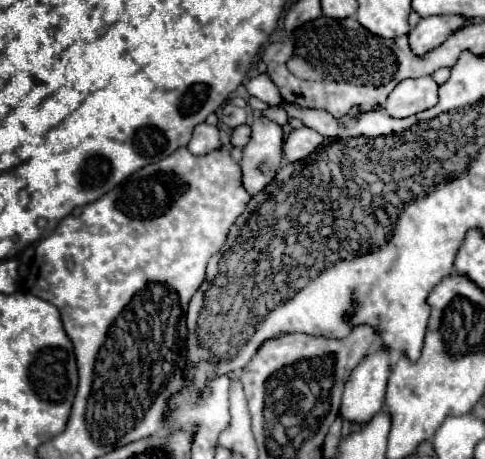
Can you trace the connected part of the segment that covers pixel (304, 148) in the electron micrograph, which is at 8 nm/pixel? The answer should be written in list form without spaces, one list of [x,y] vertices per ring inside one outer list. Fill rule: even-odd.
[[[307,126],[295,128],[295,130],[289,134],[289,138],[285,140],[285,144],[283,144],[283,156],[285,156],[287,162],[303,160],[303,158],[307,158],[323,140],[325,140],[325,138],[323,138],[319,132],[307,128]]]

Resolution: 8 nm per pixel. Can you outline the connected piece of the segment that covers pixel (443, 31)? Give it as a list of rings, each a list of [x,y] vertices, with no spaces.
[[[429,16],[421,18],[419,24],[409,32],[409,46],[413,54],[423,56],[433,48],[441,46],[455,30],[467,20],[463,16]]]

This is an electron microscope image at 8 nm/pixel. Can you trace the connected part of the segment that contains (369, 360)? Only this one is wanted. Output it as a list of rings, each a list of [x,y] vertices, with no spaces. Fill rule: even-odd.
[[[385,346],[365,356],[347,380],[341,402],[341,416],[359,424],[369,422],[383,408],[389,374],[391,352]]]

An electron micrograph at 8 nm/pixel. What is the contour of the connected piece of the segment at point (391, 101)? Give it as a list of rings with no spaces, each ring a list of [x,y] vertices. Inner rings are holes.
[[[431,76],[409,78],[397,84],[385,102],[385,112],[391,118],[407,118],[429,110],[437,104],[437,82]]]

